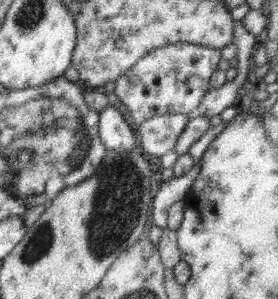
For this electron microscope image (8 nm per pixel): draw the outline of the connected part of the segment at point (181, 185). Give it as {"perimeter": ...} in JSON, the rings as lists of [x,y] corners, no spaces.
{"perimeter":[[[199,163],[192,166],[192,169],[181,175],[180,177],[174,176],[166,182],[162,182],[158,193],[156,193],[152,200],[152,223],[162,229],[166,228],[167,217],[171,205],[177,201],[184,200],[187,193],[190,191],[194,180],[199,174]]]}

